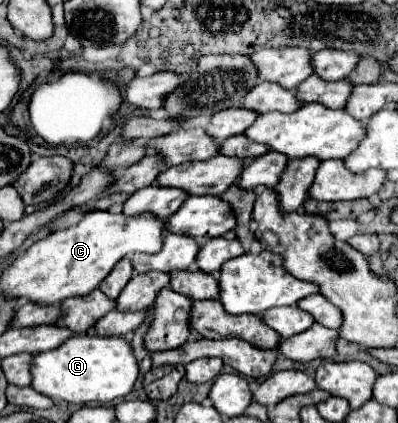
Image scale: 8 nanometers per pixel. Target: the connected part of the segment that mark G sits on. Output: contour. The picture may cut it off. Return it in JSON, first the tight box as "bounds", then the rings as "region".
{"bounds":[30,335,138,403],"region":[[[74,335],[52,351],[38,353],[30,365],[32,387],[52,401],[66,403],[108,403],[132,391],[138,377],[138,363],[132,347],[122,337]]]}

